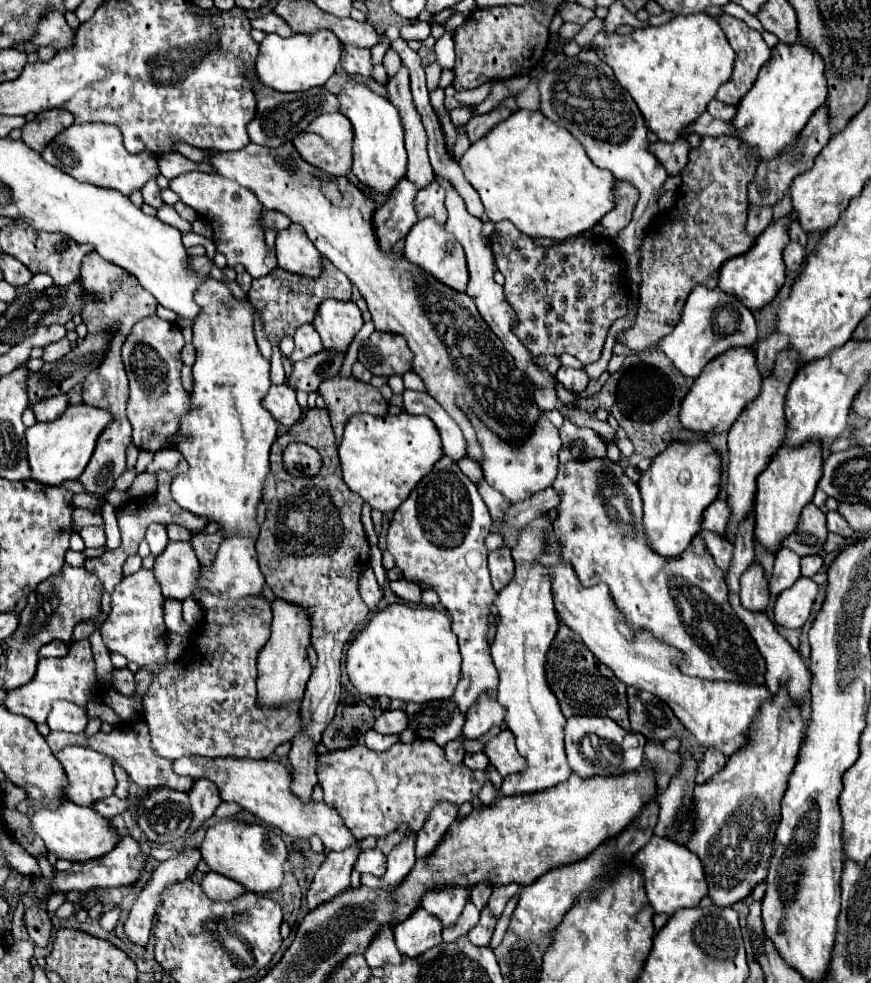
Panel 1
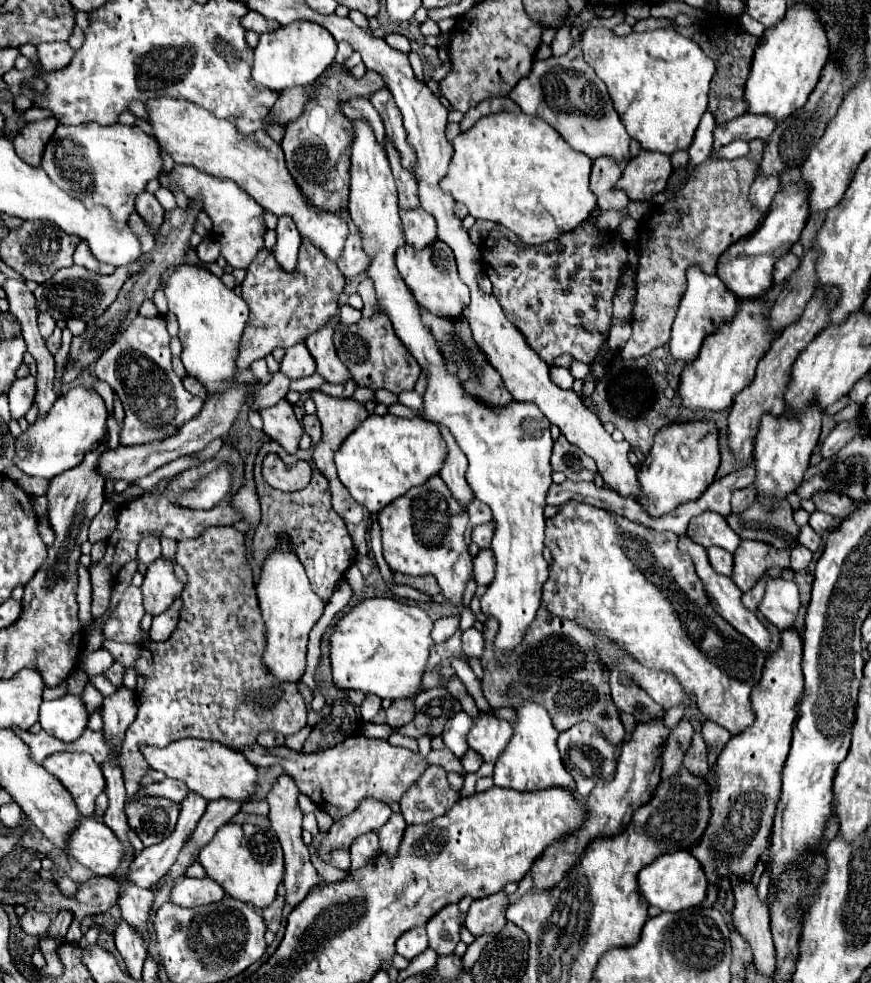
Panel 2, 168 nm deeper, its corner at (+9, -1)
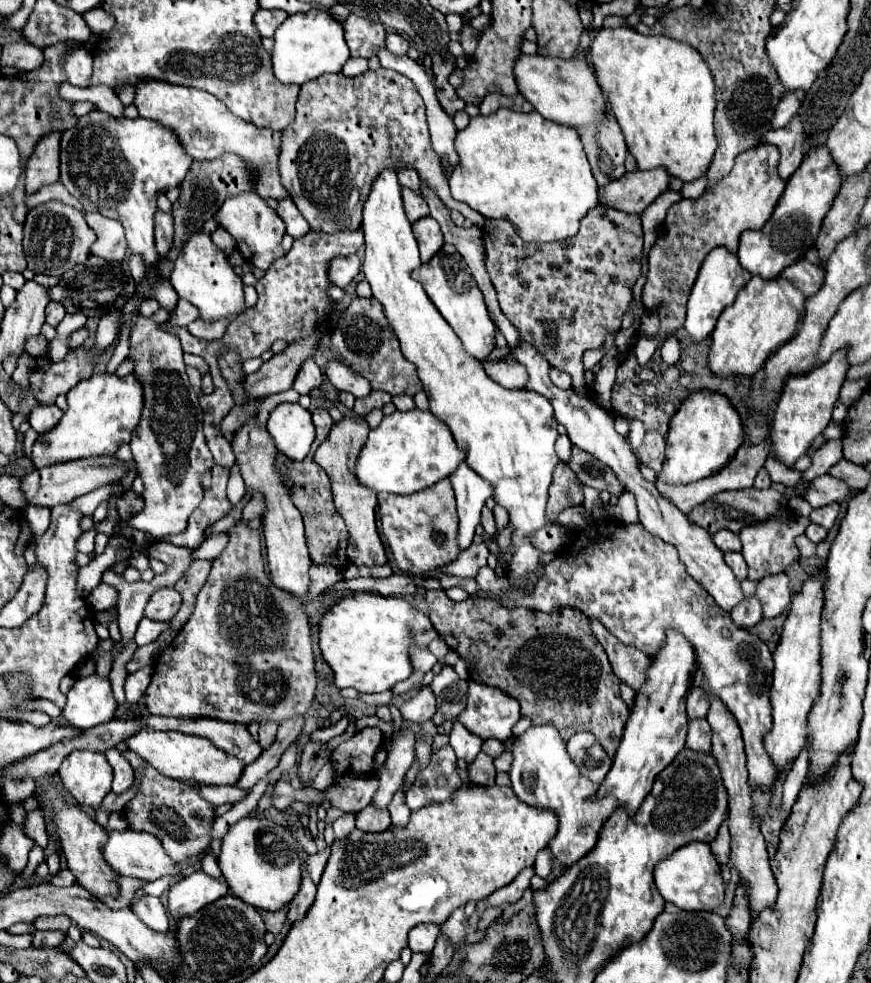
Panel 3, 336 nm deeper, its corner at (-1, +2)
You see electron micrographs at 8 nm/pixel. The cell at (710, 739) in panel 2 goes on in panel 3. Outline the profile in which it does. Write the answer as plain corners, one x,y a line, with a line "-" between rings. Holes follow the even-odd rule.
727,819
720,826
716,839
710,843
712,852
720,865
727,864
730,860
730,834

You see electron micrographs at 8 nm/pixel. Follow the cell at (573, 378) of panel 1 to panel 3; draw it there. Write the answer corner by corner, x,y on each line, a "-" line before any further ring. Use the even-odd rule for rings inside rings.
550,369
550,379
552,379
552,383
556,385
556,387
560,387
560,389
570,389
572,387
572,377
568,375
568,373
564,373
564,371
560,371
560,369

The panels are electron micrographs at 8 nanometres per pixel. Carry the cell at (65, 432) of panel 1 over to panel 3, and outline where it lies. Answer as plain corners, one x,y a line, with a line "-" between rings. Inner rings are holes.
98,373
86,381
80,381
76,387
68,391
68,411
60,419
60,423
40,435
32,447
32,463
36,467
46,467
54,463
74,461
82,457
102,457
114,455
122,443
130,443
132,431
140,421
140,411
144,407
144,391
140,391
140,383
136,383
136,375
110,375

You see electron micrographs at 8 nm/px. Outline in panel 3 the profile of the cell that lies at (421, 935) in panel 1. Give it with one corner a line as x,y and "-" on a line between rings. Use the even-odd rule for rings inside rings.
428,923
416,925
408,935
408,947
412,949
412,953
430,953
434,949
438,931
440,931
438,925
428,925

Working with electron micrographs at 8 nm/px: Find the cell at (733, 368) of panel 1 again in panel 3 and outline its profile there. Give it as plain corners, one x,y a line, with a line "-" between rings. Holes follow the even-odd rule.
752,275
746,287
738,293
734,305
726,307
712,331
710,347
710,369
718,377
754,375
762,369
768,355
780,349
796,333
802,317
806,295
798,291
788,279
760,279

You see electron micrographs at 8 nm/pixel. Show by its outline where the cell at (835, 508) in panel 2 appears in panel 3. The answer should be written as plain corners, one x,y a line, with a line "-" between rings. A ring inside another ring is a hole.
830,475
816,477
804,493
804,499
812,507
824,507
828,503
842,503
846,497
848,497
848,485
840,479
832,479

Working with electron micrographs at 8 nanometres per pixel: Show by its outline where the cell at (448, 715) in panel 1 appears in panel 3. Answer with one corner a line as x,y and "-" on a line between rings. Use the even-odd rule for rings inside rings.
444,665
442,671
430,683
430,689
438,701
438,711
432,719
436,725
440,725
442,721
448,721
448,719
456,719
464,711
468,685
464,679
460,679
456,675
456,671
452,667

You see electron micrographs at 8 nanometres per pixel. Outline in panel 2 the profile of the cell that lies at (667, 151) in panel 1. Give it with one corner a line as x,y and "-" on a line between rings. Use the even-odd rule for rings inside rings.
640,150
640,154
624,168
616,186
624,190
630,200
650,200
666,188
670,174
672,162
668,154

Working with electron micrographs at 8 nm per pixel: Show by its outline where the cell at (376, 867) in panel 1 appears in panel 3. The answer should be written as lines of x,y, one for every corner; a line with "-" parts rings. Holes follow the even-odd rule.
366,805
360,813
356,813
356,827
366,833
380,833
390,827
388,811
380,811
380,807

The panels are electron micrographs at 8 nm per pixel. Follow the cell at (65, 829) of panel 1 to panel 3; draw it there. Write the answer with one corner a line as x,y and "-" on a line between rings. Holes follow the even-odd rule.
114,831
108,835
108,843
104,847
106,861
124,877
136,877
142,881
156,881
160,877
176,877
178,875
178,863
168,857
162,843
148,833
138,831

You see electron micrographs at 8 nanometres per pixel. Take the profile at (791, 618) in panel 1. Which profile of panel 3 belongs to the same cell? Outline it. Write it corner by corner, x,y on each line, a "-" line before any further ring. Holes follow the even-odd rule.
784,573
778,575
768,575
758,581
756,593
762,605
762,613
766,619
778,617
784,613
792,601
792,591
790,591
790,579

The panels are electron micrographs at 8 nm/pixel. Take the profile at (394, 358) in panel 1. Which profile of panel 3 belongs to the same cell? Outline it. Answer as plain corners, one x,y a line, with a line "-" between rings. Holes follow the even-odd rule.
356,297
352,303
338,315
334,331
330,335
330,349
334,357
348,365
358,375
366,377
372,389
386,391
390,395
416,395
422,389
420,379
416,377
416,367
404,359
398,339
382,311
382,305
370,297

